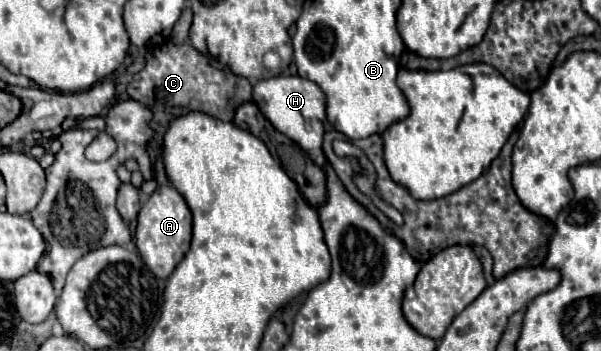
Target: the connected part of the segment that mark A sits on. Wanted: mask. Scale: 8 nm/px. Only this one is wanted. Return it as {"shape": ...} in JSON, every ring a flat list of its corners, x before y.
{"shape":[[172,185,158,187,138,213,136,247,144,263,156,277,166,279,190,249,190,239,192,239,192,213,184,197]]}

